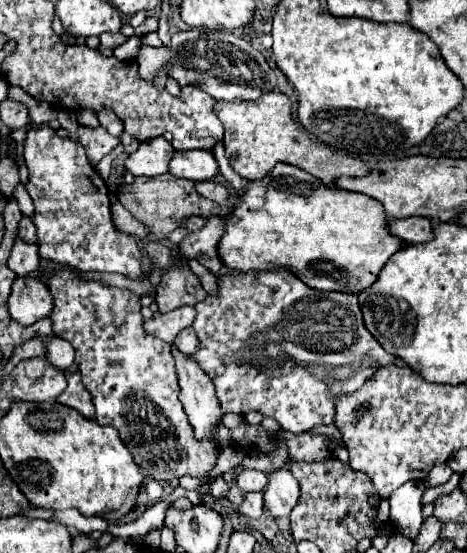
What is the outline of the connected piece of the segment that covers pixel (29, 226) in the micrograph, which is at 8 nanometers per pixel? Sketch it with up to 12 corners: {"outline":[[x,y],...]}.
{"outline":[[23,216],[19,222],[19,238],[37,244],[35,224]]}

